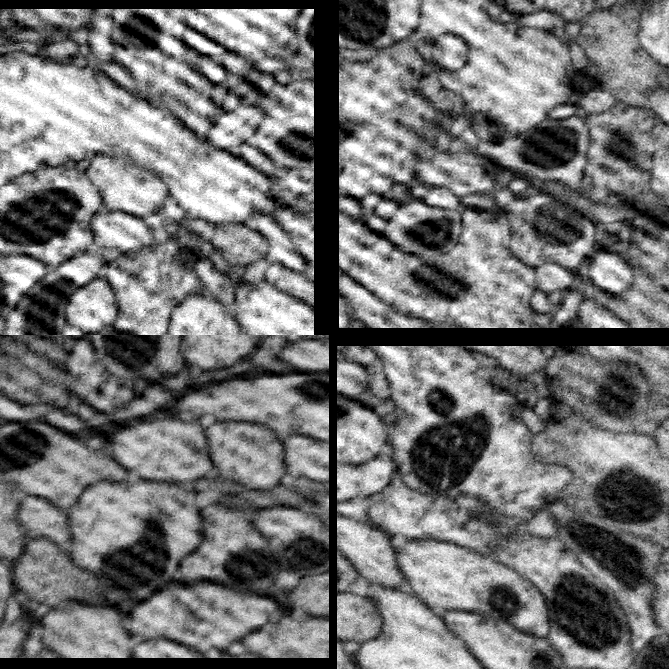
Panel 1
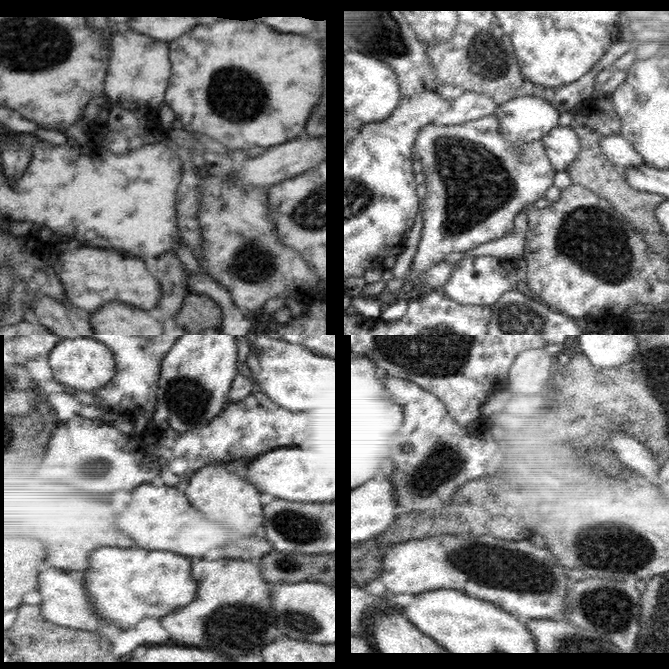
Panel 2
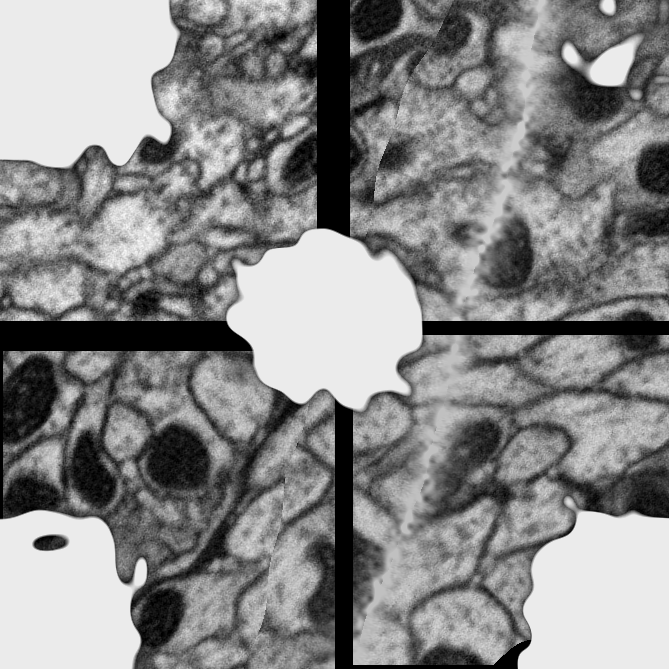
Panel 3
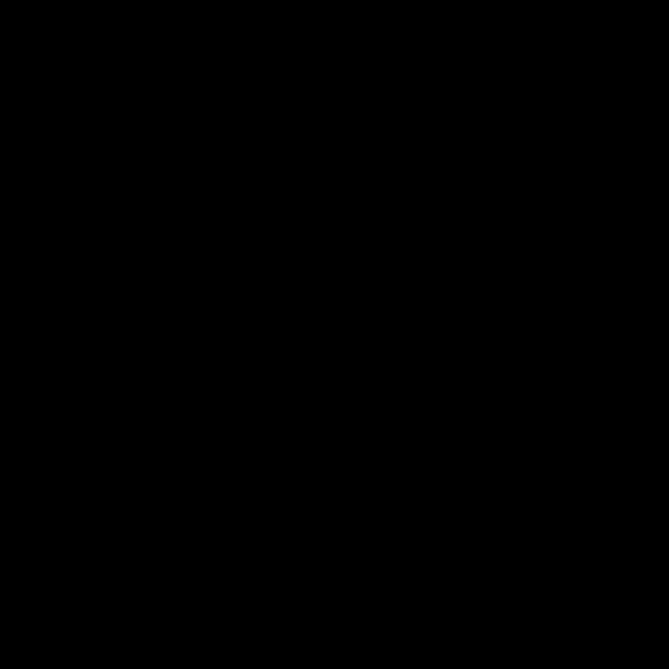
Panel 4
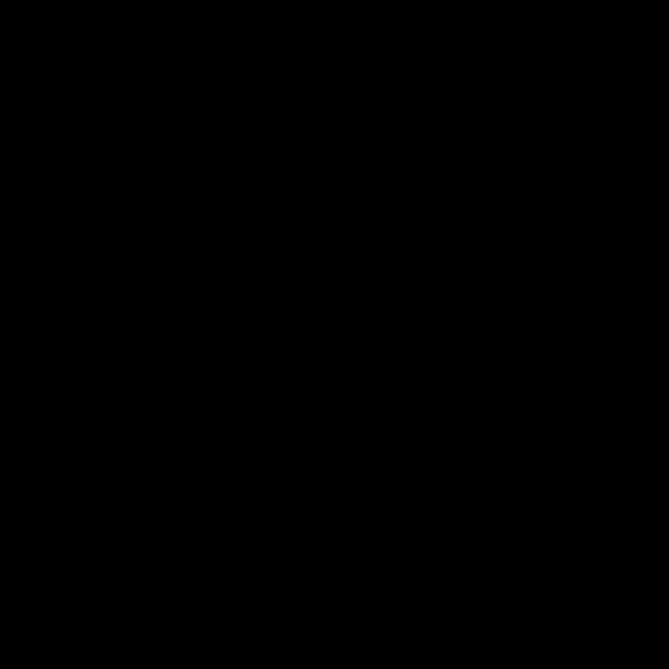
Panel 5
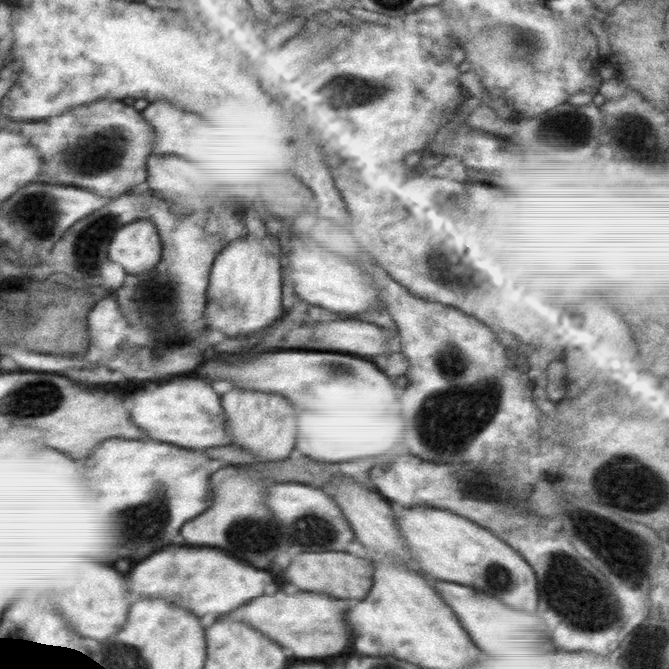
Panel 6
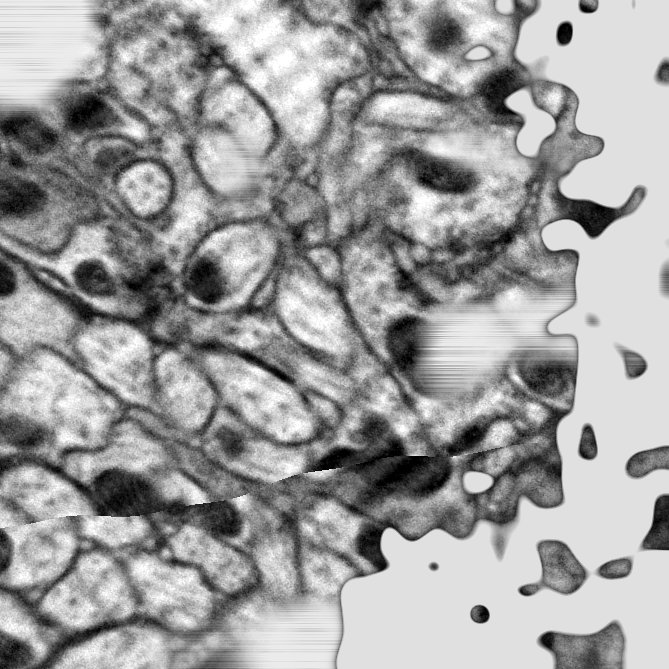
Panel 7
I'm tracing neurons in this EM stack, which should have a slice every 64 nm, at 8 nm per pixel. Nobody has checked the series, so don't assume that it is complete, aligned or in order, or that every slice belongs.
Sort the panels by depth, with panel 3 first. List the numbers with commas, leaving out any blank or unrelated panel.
3, 1, 6, 7, 2

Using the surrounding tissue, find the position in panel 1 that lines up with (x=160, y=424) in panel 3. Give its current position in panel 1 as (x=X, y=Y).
(x=126, y=322)

